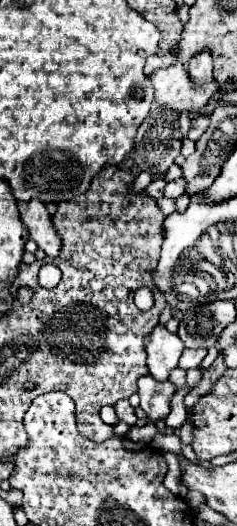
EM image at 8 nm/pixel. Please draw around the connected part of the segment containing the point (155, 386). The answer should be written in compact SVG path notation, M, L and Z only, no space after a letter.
M144 375L138 379L138 395L140 407L148 415L152 423L164 421L170 413L170 399L176 387L170 381L156 381L152 375Z

